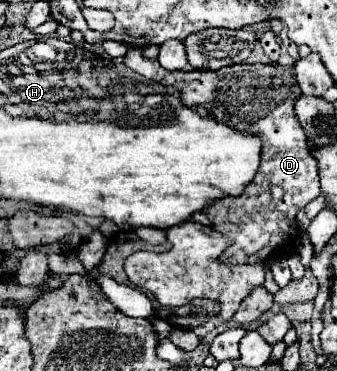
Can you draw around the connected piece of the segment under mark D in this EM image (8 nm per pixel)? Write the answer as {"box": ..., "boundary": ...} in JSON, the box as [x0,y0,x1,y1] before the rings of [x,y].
{"box":[125,49,321,265],"boundary":[[[129,49],[125,65],[151,81],[177,87],[181,91],[181,101],[187,107],[199,103],[211,117],[237,131],[253,133],[263,139],[261,167],[243,195],[225,197],[205,209],[207,217],[213,221],[213,229],[233,239],[233,245],[223,253],[221,261],[225,265],[263,263],[283,249],[289,251],[299,241],[295,215],[321,191],[317,161],[311,159],[305,145],[307,135],[295,119],[293,105],[303,93],[299,91],[299,83],[295,83],[293,69],[273,63],[239,63],[219,71],[167,71],[157,59],[145,59],[141,49]]]}

